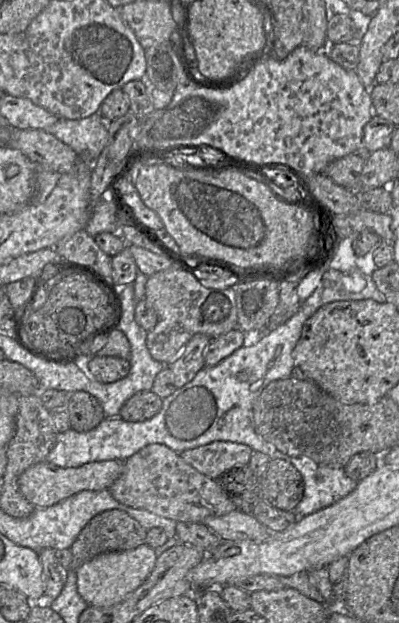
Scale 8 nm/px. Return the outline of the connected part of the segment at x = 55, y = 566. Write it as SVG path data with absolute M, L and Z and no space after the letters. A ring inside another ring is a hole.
M46 548L39 552L42 565L42 577L46 585L43 596L38 601L31 601L33 606L50 607L50 603L61 593L68 576L65 569L55 556L54 549Z

